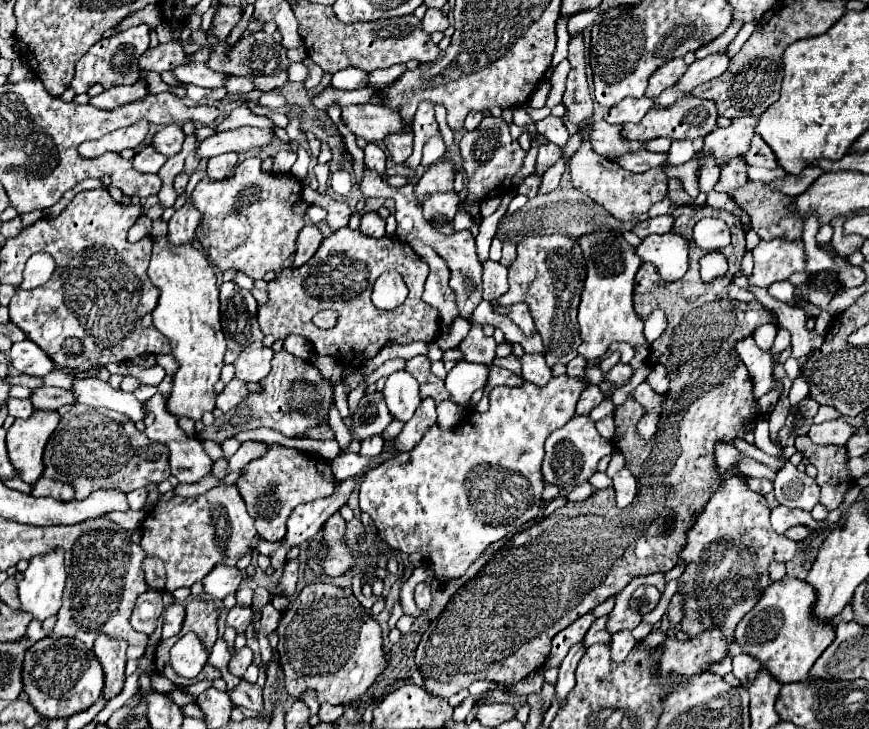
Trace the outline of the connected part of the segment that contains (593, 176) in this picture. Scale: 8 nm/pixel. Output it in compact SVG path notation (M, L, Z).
M583 141L583 145L579 145L579 149L569 159L569 173L571 173L571 183L575 189L587 193L593 201L603 205L619 221L641 219L639 215L647 213L653 203L661 201L667 195L667 177L663 175L663 167L651 169L643 175L629 173L619 163L595 153L595 149L587 145L587 141Z

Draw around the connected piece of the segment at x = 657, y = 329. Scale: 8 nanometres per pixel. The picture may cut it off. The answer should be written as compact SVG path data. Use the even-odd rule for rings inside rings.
M656 309L644 320L644 335L649 341L655 341L667 327L667 319L661 309Z

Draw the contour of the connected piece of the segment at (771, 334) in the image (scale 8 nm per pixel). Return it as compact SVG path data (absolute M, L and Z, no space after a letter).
M763 325L759 327L755 333L753 333L753 341L759 349L763 351L769 351L771 345L773 345L773 339L775 339L775 333L777 333L777 325Z

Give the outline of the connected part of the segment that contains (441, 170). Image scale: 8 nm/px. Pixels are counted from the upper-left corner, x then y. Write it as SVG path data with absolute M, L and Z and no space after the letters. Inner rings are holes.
M439 161L431 165L419 183L415 185L415 195L419 205L423 205L423 197L427 193L441 193L441 191L451 191L453 189L453 179L455 179L455 167L449 161Z

